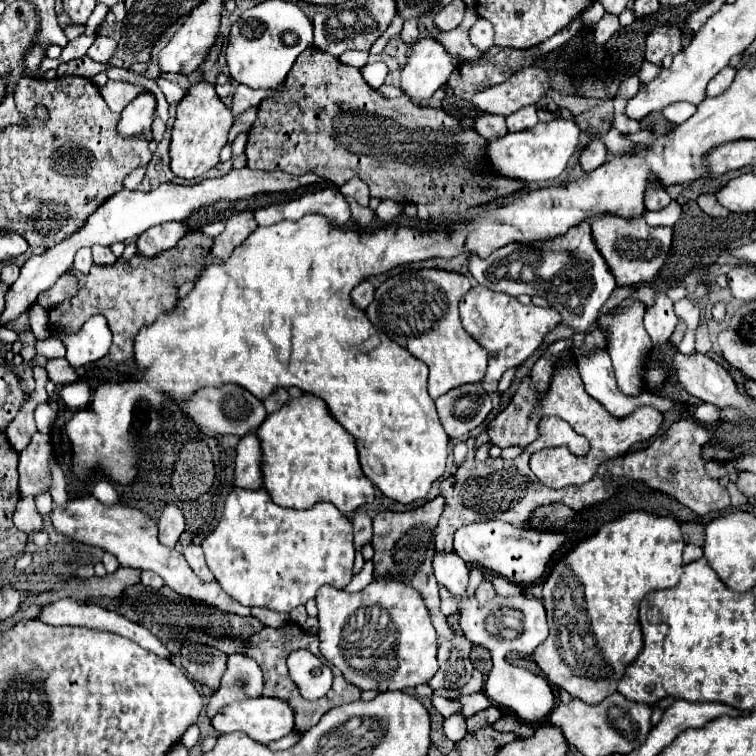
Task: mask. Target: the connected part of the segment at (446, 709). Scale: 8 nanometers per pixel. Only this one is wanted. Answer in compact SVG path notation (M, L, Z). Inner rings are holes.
M431 696L431 702L433 702L433 708L441 714L441 716L451 716L451 714L457 714L459 712L459 704L457 700L449 700L449 698L441 698L441 696Z

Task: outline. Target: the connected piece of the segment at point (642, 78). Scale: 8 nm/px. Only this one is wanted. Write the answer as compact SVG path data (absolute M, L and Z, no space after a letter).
M645 60L645 62L641 64L641 68L637 70L637 78L639 78L639 82L643 82L643 84L655 80L659 74L661 74L661 66L655 66L655 64L647 62L647 60Z

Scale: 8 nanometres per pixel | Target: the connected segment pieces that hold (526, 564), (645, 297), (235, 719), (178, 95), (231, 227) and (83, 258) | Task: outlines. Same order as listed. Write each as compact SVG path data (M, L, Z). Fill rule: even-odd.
M501 520L471 522L471 524L461 526L455 532L455 552L467 564L485 566L515 584L539 582L545 576L545 568L547 568L553 552L557 552L565 542L567 542L567 536L563 536L563 534L525 530L525 528L513 526L513 524L507 524Z
M639 286L639 290L631 296L631 300L641 300L641 302L645 302L647 306L651 306L653 304L653 298L655 298L655 290L651 288L651 286Z
M259 696L259 698L249 698L249 700L221 708L211 718L211 724L219 734L245 732L249 738L257 740L259 744L267 744L269 740L279 740L283 736L289 736L295 730L295 710L291 708L291 704L287 700Z
M163 76L155 78L155 82L159 84L159 88L161 88L161 92L165 94L167 102L177 102L177 100L181 100L181 98L185 96L185 90L183 90L183 88L179 88L177 84L169 82L169 80L167 80L167 78L163 78Z
M239 212L239 214L233 214L231 218L225 220L225 230L215 238L213 242L213 256L217 256L221 262L225 262L231 252L251 234L255 232L257 228L257 222L255 222L255 216L253 212Z
M81 248L77 254L75 254L75 262L73 266L79 270L79 272L89 272L93 260L91 260L91 248Z

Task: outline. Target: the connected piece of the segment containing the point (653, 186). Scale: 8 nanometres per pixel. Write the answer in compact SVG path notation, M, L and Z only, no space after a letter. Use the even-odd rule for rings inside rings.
M653 180L645 192L645 208L647 210L661 210L665 208L667 204L671 202L671 196L667 194L667 190L657 182Z

